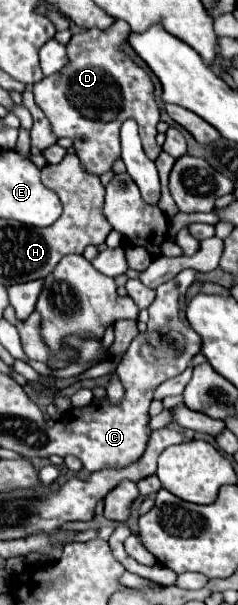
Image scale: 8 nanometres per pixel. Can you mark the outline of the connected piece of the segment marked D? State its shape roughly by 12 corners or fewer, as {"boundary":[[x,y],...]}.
{"boundary":[[115,20],[66,45],[71,64],[33,84],[83,170],[109,172],[119,128],[141,122],[155,160],[161,110],[151,74]]}

